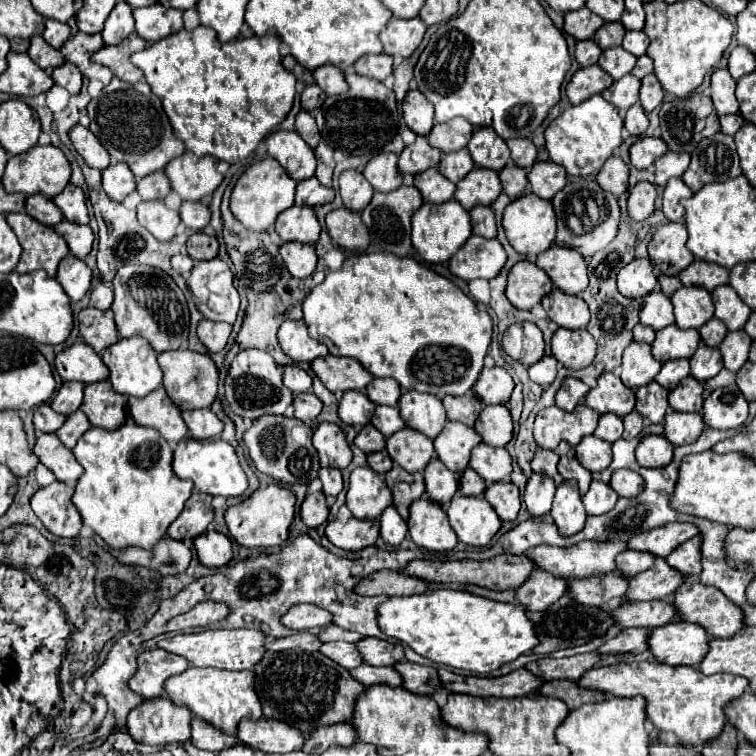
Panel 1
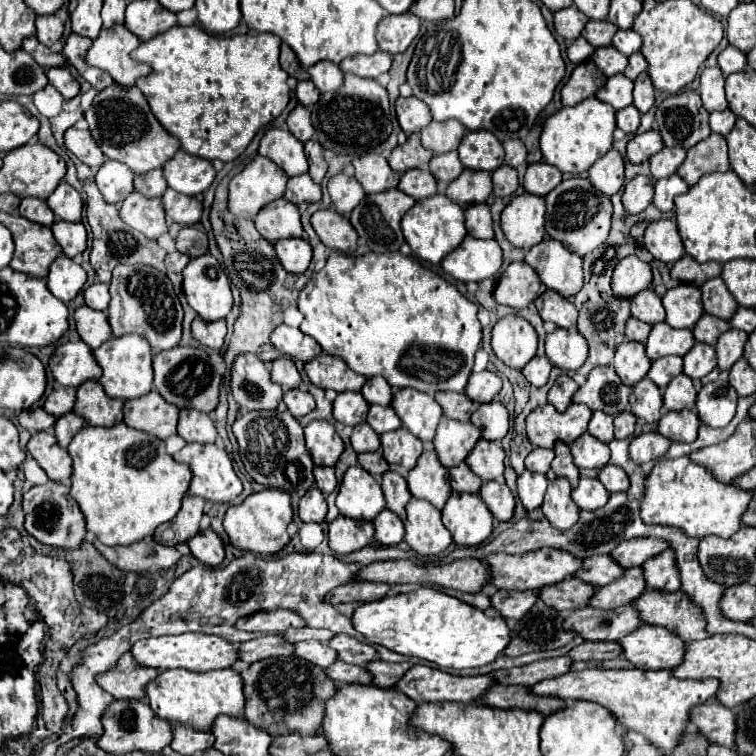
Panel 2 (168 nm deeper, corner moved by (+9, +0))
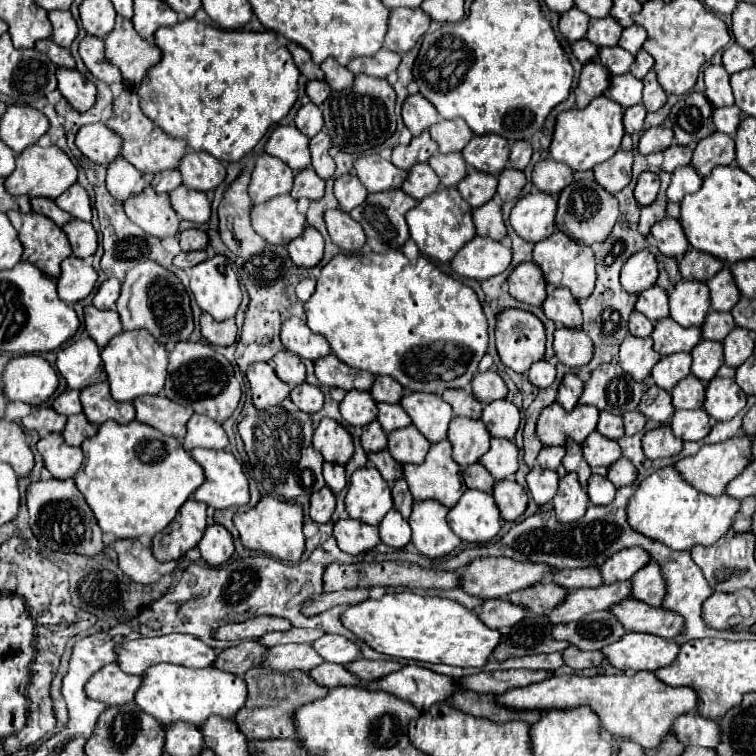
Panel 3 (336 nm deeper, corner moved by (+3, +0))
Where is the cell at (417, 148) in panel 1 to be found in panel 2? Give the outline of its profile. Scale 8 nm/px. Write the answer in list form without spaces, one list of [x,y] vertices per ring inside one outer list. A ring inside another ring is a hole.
[[[410,134],[404,144],[392,150],[388,164],[396,172],[406,172],[410,168],[426,168],[430,158],[432,158],[432,150],[420,144],[420,134]]]

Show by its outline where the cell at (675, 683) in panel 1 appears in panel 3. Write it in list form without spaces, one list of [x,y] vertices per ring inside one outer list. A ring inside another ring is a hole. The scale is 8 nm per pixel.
[[[636,672],[634,676],[626,674],[612,674],[612,676],[552,676],[542,682],[534,682],[530,686],[522,686],[516,690],[508,690],[506,694],[498,696],[498,704],[508,708],[536,708],[536,710],[550,710],[550,708],[574,708],[574,706],[590,706],[600,714],[602,726],[616,738],[630,738],[644,748],[658,748],[664,738],[672,732],[674,720],[684,714],[692,712],[698,706],[696,690],[688,686],[668,686],[654,672]]]

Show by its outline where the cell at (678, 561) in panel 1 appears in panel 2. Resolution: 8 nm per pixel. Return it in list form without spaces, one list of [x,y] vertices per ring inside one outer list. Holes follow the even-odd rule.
[[[664,550],[662,554],[656,554],[656,558],[646,560],[642,564],[642,572],[648,588],[666,590],[666,592],[676,592],[680,588],[678,568],[672,550]]]

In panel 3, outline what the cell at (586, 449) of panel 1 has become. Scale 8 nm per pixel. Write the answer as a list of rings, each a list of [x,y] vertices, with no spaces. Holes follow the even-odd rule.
[[[592,432],[584,440],[582,450],[584,450],[584,460],[588,462],[590,468],[596,468],[596,466],[606,466],[608,468],[622,456],[618,442],[610,440],[610,438],[604,438],[598,432]]]

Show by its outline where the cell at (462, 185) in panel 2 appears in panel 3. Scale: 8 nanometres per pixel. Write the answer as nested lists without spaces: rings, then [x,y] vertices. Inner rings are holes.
[[[470,170],[468,176],[464,180],[460,180],[460,184],[456,188],[472,208],[478,208],[478,206],[486,204],[488,200],[492,200],[492,196],[496,194],[496,184],[498,184],[498,180],[492,174]]]

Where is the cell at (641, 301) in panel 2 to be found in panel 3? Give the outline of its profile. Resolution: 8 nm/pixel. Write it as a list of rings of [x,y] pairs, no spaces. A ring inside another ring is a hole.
[[[652,286],[652,288],[644,290],[644,292],[638,296],[636,310],[642,312],[642,314],[644,314],[648,320],[652,320],[652,322],[670,316],[666,292],[664,292],[660,286]]]

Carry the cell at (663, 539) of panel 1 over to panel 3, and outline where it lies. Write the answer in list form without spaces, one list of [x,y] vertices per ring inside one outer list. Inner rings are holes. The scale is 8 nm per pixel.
[[[634,546],[634,548],[624,548],[616,554],[612,554],[604,564],[602,564],[602,574],[604,574],[604,584],[612,584],[618,580],[630,580],[642,566],[646,566],[652,560],[650,552]]]

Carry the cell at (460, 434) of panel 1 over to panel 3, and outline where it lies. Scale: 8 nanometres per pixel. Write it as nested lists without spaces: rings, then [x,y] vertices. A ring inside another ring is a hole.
[[[452,418],[448,426],[448,440],[452,442],[452,458],[462,468],[476,464],[490,448],[490,434],[486,426],[482,420],[472,418]]]

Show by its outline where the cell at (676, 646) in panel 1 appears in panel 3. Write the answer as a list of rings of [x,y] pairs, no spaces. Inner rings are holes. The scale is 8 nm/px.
[[[628,632],[612,646],[606,646],[602,652],[614,668],[636,672],[670,666],[676,660],[680,646],[674,640],[658,638],[654,634]]]

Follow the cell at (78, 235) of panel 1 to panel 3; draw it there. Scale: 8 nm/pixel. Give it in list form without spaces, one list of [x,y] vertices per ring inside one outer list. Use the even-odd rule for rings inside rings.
[[[72,218],[62,230],[70,240],[74,256],[88,258],[88,256],[92,256],[96,252],[98,242],[96,242],[96,232],[94,232],[90,222],[82,222],[82,220]]]

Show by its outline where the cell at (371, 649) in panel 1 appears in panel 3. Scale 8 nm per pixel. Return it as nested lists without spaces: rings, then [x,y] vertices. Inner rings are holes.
[[[326,634],[320,640],[316,640],[312,646],[324,660],[338,662],[338,664],[344,664],[344,666],[362,658],[360,646],[354,644],[352,640],[344,638],[344,636],[338,636],[338,634]]]

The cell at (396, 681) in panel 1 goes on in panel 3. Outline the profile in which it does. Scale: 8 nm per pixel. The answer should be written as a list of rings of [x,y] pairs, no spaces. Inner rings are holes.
[[[324,662],[310,670],[312,680],[316,680],[320,686],[326,688],[336,688],[336,686],[356,686],[360,682],[358,676],[354,676],[346,666]]]

